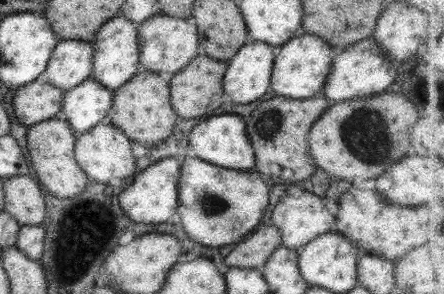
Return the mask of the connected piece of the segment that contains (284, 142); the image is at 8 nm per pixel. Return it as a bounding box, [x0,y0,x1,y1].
[246,95,328,184]

